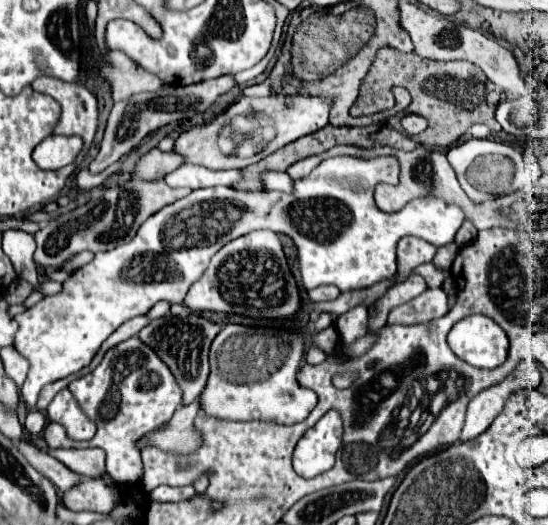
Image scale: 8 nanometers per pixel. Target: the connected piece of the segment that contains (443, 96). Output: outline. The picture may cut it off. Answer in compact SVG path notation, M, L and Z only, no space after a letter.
M385 47L377 51L377 57L367 73L367 83L363 81L363 85L371 85L371 81L375 81L375 77L385 77L389 81L395 81L395 85L403 85L409 93L411 93L411 105L409 109L405 109L403 113L389 117L387 125L391 129L401 131L401 117L407 113L417 113L423 115L429 125L423 133L415 135L413 139L421 145L427 147L451 147L453 143L457 143L457 139L473 125L473 123L485 123L489 125L491 133L501 131L501 125L495 119L495 107L501 99L505 99L503 91L493 85L485 73L467 63L467 61L431 61L431 59L423 59L417 53L401 53L397 49Z

